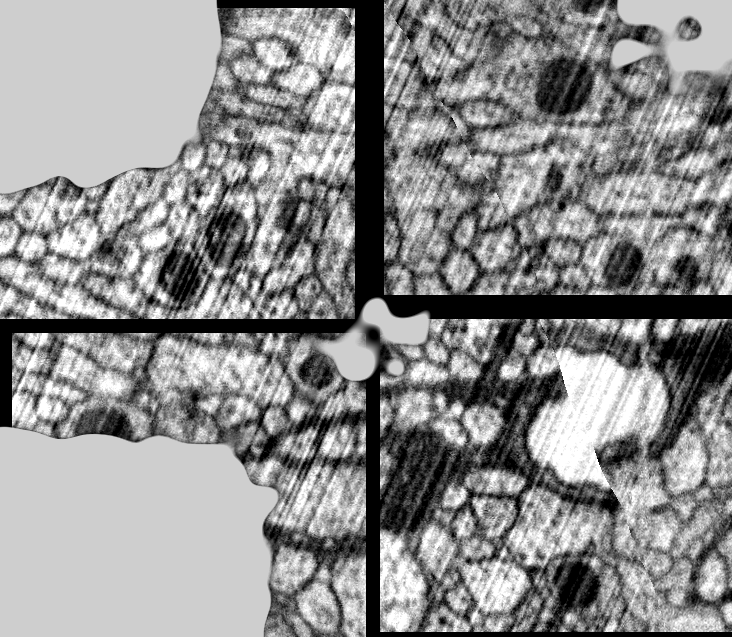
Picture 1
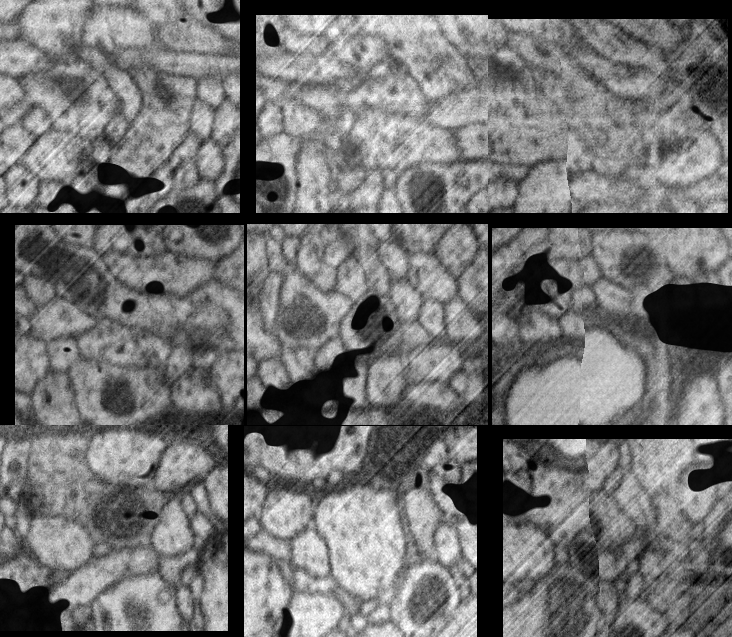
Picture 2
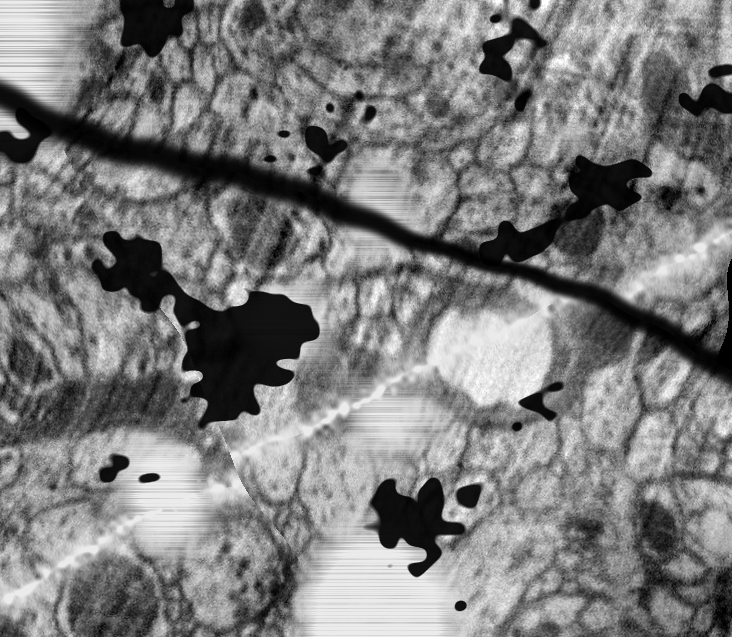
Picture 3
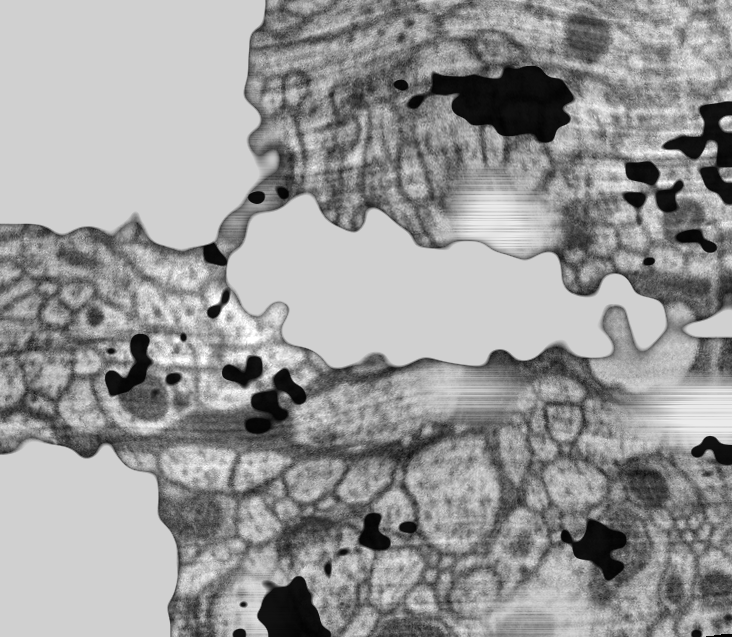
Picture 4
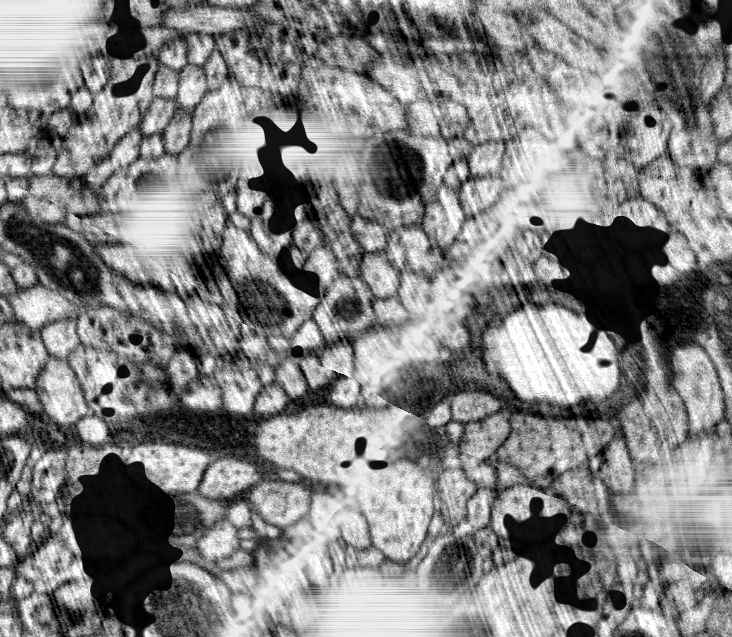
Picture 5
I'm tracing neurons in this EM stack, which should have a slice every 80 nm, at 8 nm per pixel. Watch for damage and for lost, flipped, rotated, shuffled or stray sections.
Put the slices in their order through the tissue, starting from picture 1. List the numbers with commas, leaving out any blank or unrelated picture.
1, 4, 2, 5, 3

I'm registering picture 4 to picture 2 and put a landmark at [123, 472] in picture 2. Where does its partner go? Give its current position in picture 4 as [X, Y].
[199, 479]

